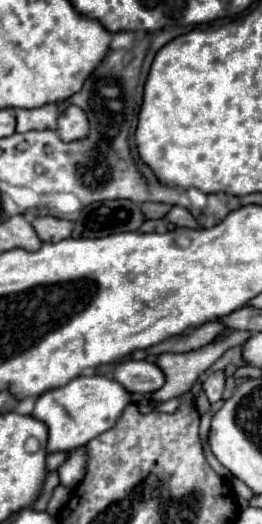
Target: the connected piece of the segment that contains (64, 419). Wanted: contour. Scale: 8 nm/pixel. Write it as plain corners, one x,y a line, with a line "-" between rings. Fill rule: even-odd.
99,374
77,376
69,384
41,394
35,402
35,410
31,412
31,416
41,420
49,428
49,442
47,442
49,454
71,452
79,446
85,446
89,440
97,438
109,428
113,428
129,402
131,402
129,392
113,378

